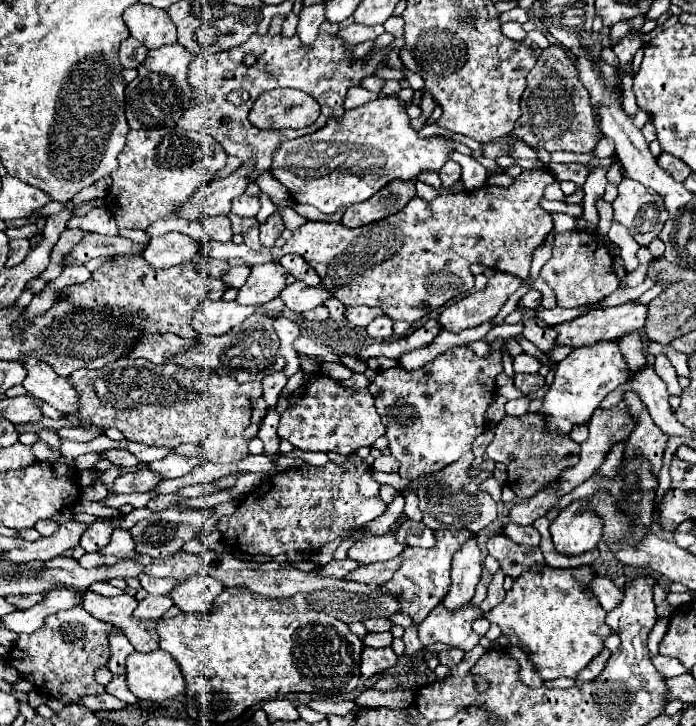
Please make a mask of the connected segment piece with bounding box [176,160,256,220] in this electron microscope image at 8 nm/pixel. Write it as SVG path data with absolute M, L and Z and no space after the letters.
M248 160L230 176L202 184L196 190L196 196L192 196L192 200L188 200L188 204L184 204L184 208L180 208L176 216L186 220L200 220L200 216L228 214L232 200L246 192L246 186L250 184L250 176L254 172L254 164L256 160Z

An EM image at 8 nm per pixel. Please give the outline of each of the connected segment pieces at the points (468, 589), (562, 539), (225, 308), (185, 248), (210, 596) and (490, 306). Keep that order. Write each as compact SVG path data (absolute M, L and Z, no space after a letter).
M472 534L460 546L460 550L454 552L454 558L452 558L452 586L440 602L440 606L448 608L450 612L468 604L468 600L472 600L472 596L476 592L476 584L480 582L482 556L480 556L480 548L478 548L476 538L478 536Z
M574 500L550 524L554 548L564 556L580 556L602 540L602 520L588 512L588 504Z
M204 300L194 310L192 326L200 334L222 336L228 334L232 328L240 326L250 314L254 314L254 306L240 306L236 302L208 302Z
M168 232L164 236L152 238L142 252L142 258L152 268L170 268L182 262L190 262L198 252L196 242L180 232Z
M190 576L182 580L172 592L170 598L182 612L208 612L214 598L224 590L224 586L210 576Z
M496 272L486 288L482 292L474 292L464 296L462 300L450 304L444 308L444 312L438 316L440 324L444 330L450 332L460 332L464 328L478 326L482 322L492 320L504 302L520 288L520 278L506 274L506 272Z

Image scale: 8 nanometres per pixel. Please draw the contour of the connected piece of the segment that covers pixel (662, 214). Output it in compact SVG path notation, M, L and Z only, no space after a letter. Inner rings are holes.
M626 176L618 186L618 198L612 202L612 208L614 222L624 224L640 246L648 246L662 232L664 222L668 220L664 198L652 188Z

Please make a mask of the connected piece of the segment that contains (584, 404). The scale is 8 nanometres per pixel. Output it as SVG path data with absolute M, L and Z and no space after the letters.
M600 340L596 344L576 348L558 364L554 382L544 396L544 406L540 408L540 412L550 416L550 430L568 434L574 424L588 422L600 402L620 384L624 384L624 358L620 356L616 342Z

